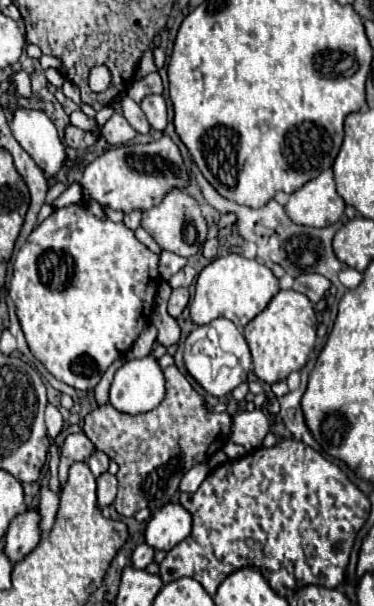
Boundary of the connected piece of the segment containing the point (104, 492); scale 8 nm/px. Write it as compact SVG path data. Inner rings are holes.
M102 473L96 479L96 483L98 483L98 507L104 509L104 507L108 507L108 505L114 503L116 491L118 491L118 481L110 473Z

